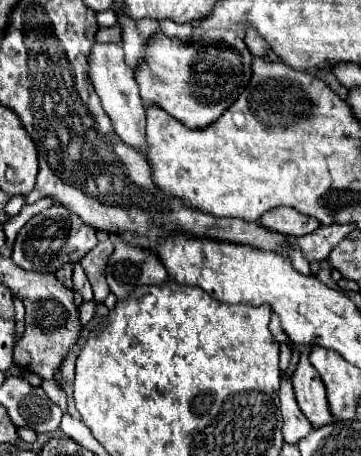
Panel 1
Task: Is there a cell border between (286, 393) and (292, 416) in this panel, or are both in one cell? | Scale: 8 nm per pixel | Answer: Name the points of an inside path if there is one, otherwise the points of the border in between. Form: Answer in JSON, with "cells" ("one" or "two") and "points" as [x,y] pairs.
{"cells":"one","points":[[288,405]]}

